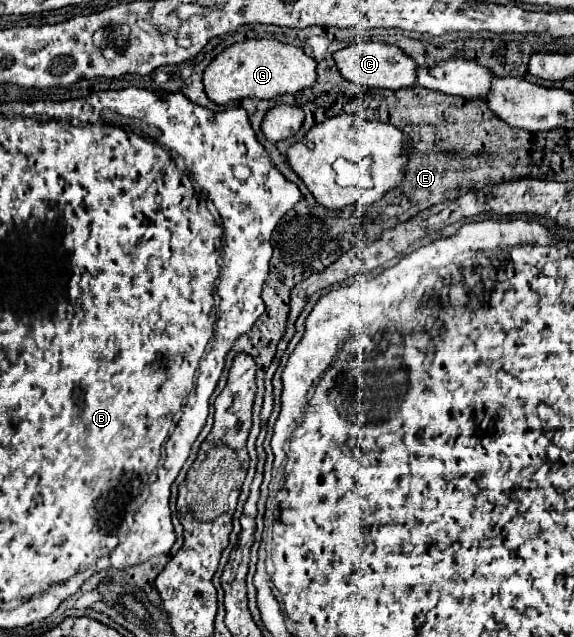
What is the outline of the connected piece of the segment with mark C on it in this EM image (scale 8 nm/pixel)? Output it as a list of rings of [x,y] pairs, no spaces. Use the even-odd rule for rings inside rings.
[[[352,43],[332,55],[336,69],[344,79],[358,85],[380,87],[380,89],[402,89],[416,85],[416,63],[396,45],[386,43]]]

